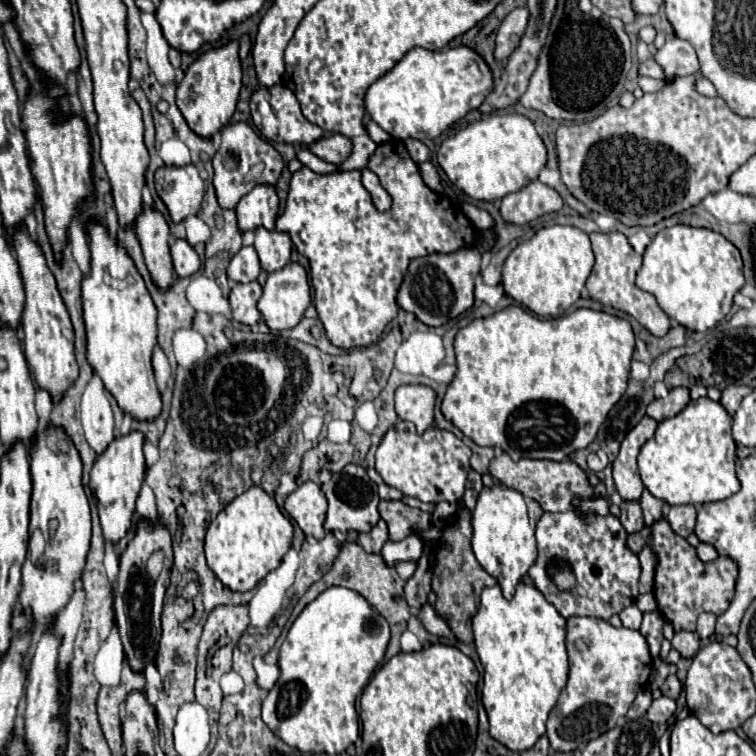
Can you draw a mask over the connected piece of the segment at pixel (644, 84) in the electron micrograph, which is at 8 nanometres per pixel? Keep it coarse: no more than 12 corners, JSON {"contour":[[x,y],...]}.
{"contour":[[639,76],[643,92],[657,92],[665,86],[665,80],[653,80]]}

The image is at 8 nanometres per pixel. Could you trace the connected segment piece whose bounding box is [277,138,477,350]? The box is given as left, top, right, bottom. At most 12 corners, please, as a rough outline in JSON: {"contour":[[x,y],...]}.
{"contour":[[401,140],[361,170],[293,174],[277,230],[309,258],[345,350],[397,316],[413,258],[473,246],[463,210]]}

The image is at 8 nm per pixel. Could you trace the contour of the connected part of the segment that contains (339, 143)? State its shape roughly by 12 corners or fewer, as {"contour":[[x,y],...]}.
{"contour":[[325,134],[309,144],[321,160],[341,164],[351,152],[351,140]]}

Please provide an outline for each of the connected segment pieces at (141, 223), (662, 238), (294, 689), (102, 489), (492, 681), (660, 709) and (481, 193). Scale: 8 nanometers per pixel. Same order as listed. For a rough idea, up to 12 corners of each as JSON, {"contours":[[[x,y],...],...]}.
{"contours":[[[143,210],[135,224],[153,284],[173,286],[169,226]],[[675,224],[645,248],[637,286],[707,332],[745,284],[739,250]],[[321,592],[279,650],[263,722],[301,752],[359,738],[389,624]],[[143,434],[115,438],[91,470],[103,538],[131,528]],[[535,586],[481,592],[489,732],[523,752],[567,684],[567,620]],[[667,696],[653,700],[647,718],[667,724],[677,710],[675,700]],[[493,114],[443,140],[439,166],[471,198],[539,176],[529,118]]]}

